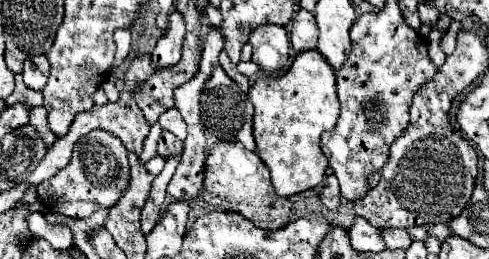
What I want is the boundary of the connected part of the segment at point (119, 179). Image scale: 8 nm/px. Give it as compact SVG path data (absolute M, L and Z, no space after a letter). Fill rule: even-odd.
M92 130L86 138L86 144L78 144L70 158L70 164L46 182L36 186L40 200L50 212L60 212L70 218L86 218L98 208L106 208L118 202L118 198L128 188L130 166L126 158L126 148L122 142L108 134L106 130Z

